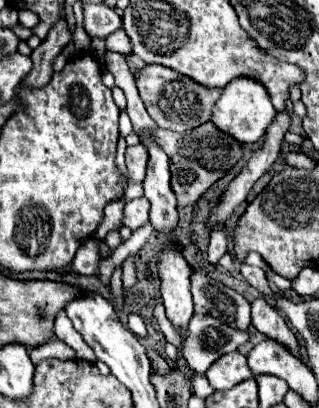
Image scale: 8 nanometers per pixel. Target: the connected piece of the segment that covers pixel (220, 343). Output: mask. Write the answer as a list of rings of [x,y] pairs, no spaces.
[[[194,314],[188,326],[188,338],[182,340],[182,354],[190,368],[204,374],[214,360],[218,360],[222,354],[238,350],[238,346],[248,342],[250,336],[250,330],[240,332],[214,316]]]

